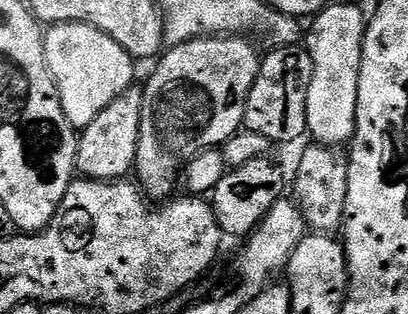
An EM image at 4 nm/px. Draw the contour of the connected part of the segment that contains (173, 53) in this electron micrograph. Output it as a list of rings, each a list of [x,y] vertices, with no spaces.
[[[244,36],[191,38],[188,42],[165,49],[155,63],[156,71],[142,86],[141,124],[134,167],[135,181],[149,199],[171,199],[174,194],[172,189],[178,186],[178,179],[188,161],[198,156],[198,152],[223,147],[244,126],[246,100],[250,96],[250,88],[254,88],[262,61],[261,51],[256,51],[248,42],[251,41]]]

